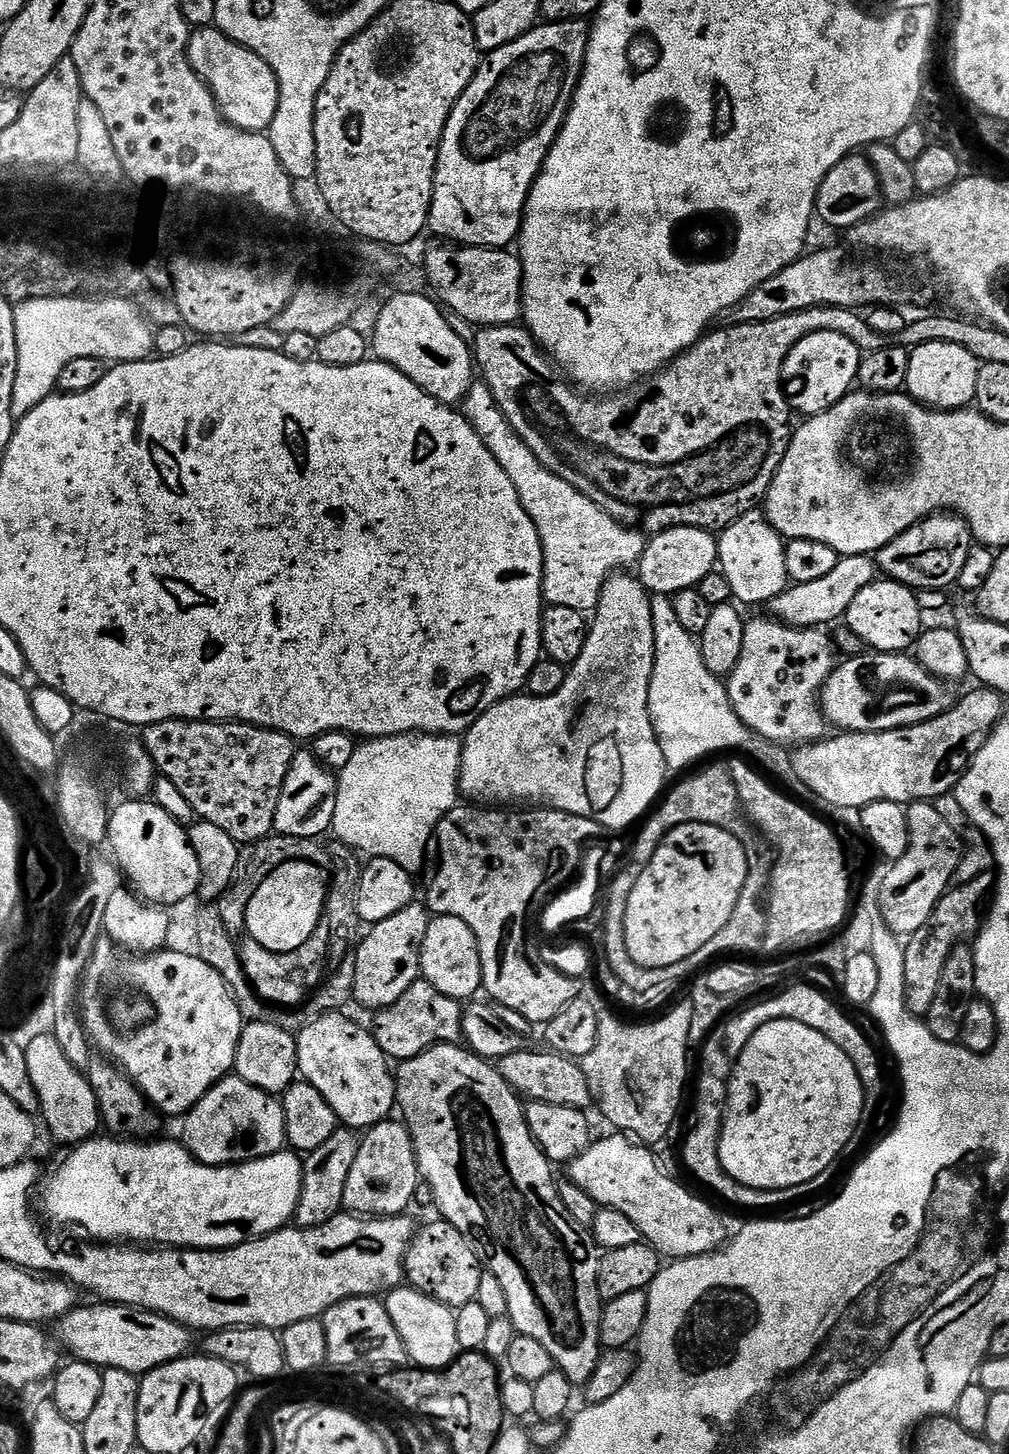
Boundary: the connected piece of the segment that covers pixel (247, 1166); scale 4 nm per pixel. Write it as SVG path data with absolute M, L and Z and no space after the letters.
M100 1134L91 1140L83 1140L81 1144L75 1145L71 1149L72 1152L68 1157L65 1158L64 1161L61 1162L60 1165L57 1166L56 1169L53 1170L52 1173L47 1173L46 1179L42 1184L42 1192L44 1188L44 1212L49 1216L50 1219L53 1220L56 1224L77 1224L80 1228L85 1228L86 1231L89 1232L91 1239L96 1242L135 1242L140 1246L171 1246L173 1248L187 1248L189 1250L219 1250L222 1248L233 1248L234 1246L238 1246L239 1244L245 1244L247 1240L258 1240L262 1236L269 1236L272 1232L279 1232L281 1228L285 1227L295 1217L296 1215L296 1207L298 1206L298 1198L300 1197L300 1191L302 1190L302 1174L304 1173L304 1165L302 1163L301 1157L297 1155L295 1151L285 1150L283 1152L275 1152L274 1154L270 1154L266 1158L262 1158L261 1160L248 1160L245 1164L230 1164L227 1166L213 1166L210 1164L201 1164L195 1160L192 1156L192 1153L188 1151L187 1148L184 1147L183 1143L177 1142L176 1144L172 1140L160 1140L161 1138L152 1138L147 1142L141 1142L136 1138L123 1138L124 1140L111 1140L110 1137L104 1136L108 1134Z

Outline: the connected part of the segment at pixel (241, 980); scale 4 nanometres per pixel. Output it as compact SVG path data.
M204 904L200 907L198 914L199 941L200 941L200 960L217 970L219 976L226 982L232 992L235 1004L238 1006L239 1014L245 1023L263 1022L276 1025L286 1030L292 1035L299 1035L303 1029L318 1022L318 1019L328 1016L330 1013L343 1011L348 1004L352 1004L355 996L354 992L354 973L357 970L355 957L349 956L339 963L327 977L320 987L303 1004L294 1009L284 1009L277 1005L270 1005L260 999L253 991L251 984L245 976L244 967L241 964L239 947L233 935L226 930L217 905Z

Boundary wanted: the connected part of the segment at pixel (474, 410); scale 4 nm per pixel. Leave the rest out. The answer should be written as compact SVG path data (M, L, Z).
M472 382L462 401L464 417L474 426L474 434L486 442L486 450L498 458L498 466L506 470L518 498L530 514L538 530L544 559L544 603L554 606L567 606L569 610L578 610L585 614L595 613L598 606L598 595L588 596L588 572L612 574L617 570L627 569L627 564L635 565L644 554L645 533L625 526L606 514L586 494L574 490L570 482L558 478L518 438L510 426L506 414L494 402L490 386L483 382Z

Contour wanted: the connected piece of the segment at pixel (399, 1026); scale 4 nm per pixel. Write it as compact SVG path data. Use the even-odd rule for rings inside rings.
M418 979L394 1002L394 1006L379 1009L375 1013L374 1035L384 1055L392 1062L403 1062L422 1054L436 1044L460 1044L464 1031L462 1018L464 1008L461 1001L442 994L426 979Z

